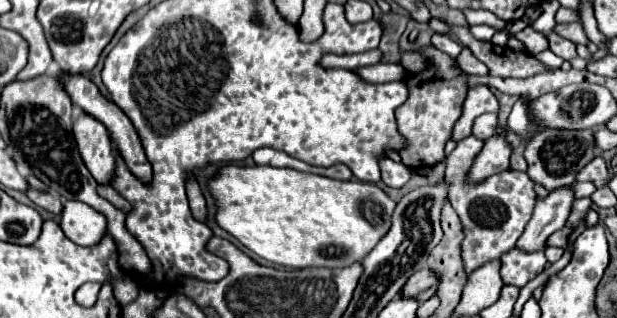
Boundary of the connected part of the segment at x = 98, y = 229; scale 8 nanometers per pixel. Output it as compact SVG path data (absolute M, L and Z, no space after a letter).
M79 201L65 203L59 225L63 233L81 247L97 245L107 233L107 217Z

